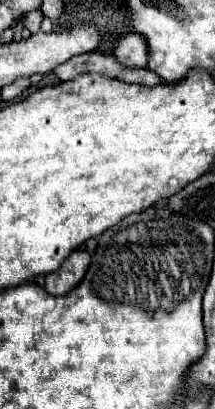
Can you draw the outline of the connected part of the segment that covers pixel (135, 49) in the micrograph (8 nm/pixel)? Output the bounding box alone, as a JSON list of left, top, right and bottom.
[114,32,148,68]

